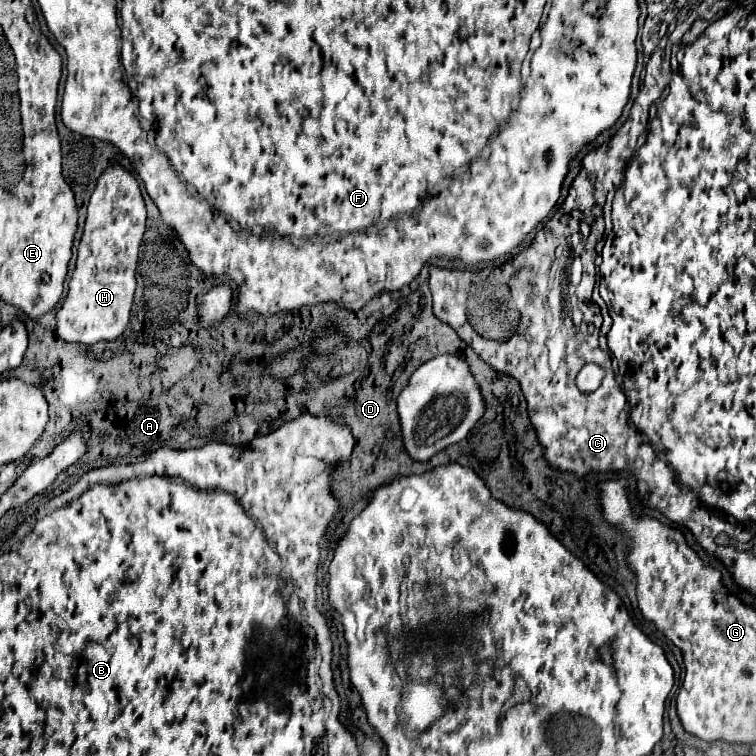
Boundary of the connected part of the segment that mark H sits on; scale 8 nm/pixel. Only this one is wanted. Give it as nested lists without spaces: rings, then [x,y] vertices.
[[[120,163],[106,167],[88,203],[88,219],[78,245],[76,269],[68,283],[68,295],[56,311],[56,331],[64,341],[92,345],[96,341],[112,341],[122,335],[130,319],[138,251],[144,229],[146,205],[140,181]]]

